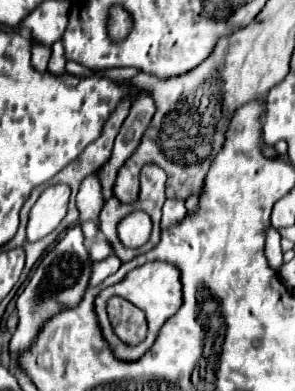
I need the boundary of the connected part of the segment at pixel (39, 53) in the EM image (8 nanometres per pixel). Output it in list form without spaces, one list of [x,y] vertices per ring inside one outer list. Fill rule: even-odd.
[[[34,45],[34,47],[32,47],[32,65],[34,65],[34,69],[46,71],[48,59],[50,59],[50,49],[40,47],[40,45]]]

